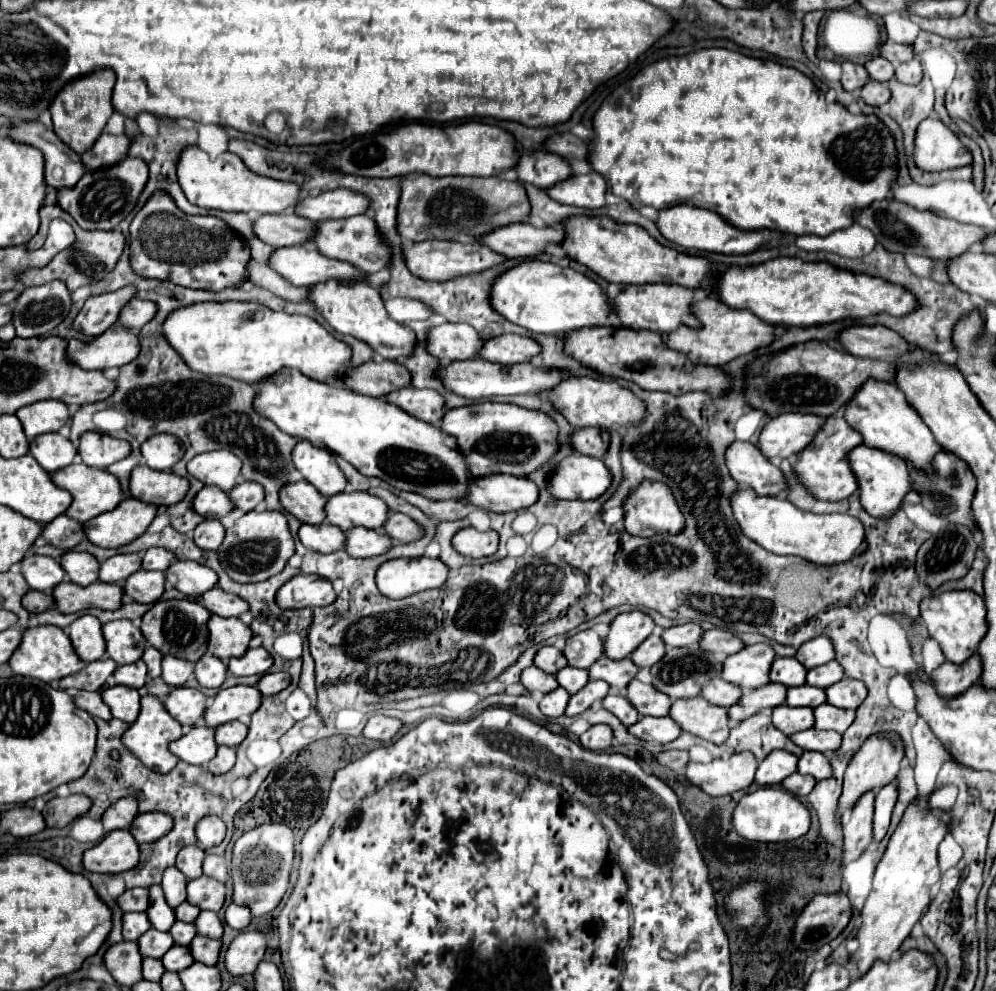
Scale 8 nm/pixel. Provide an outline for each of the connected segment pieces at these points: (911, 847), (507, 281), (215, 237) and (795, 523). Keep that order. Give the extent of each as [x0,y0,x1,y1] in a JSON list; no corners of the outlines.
[[850,799,946,975],[490,259,612,337],[130,193,248,291],[730,489,866,565]]

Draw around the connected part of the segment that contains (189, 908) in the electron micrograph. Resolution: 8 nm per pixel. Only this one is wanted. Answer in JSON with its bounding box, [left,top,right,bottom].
[174,901,200,923]

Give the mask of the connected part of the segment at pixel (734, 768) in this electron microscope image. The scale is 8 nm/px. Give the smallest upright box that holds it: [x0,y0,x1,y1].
[686,753,756,797]

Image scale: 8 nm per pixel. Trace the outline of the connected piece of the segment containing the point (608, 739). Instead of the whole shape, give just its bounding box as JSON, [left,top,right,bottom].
[580,725,612,751]

